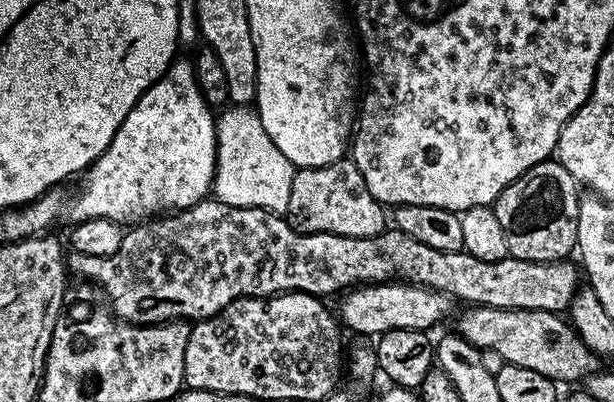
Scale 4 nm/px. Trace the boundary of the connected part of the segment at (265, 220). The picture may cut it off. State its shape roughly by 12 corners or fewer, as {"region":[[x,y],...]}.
{"region":[[213,197],[71,276],[125,323],[391,281],[569,308],[570,261],[480,261],[387,229],[304,233]]}

